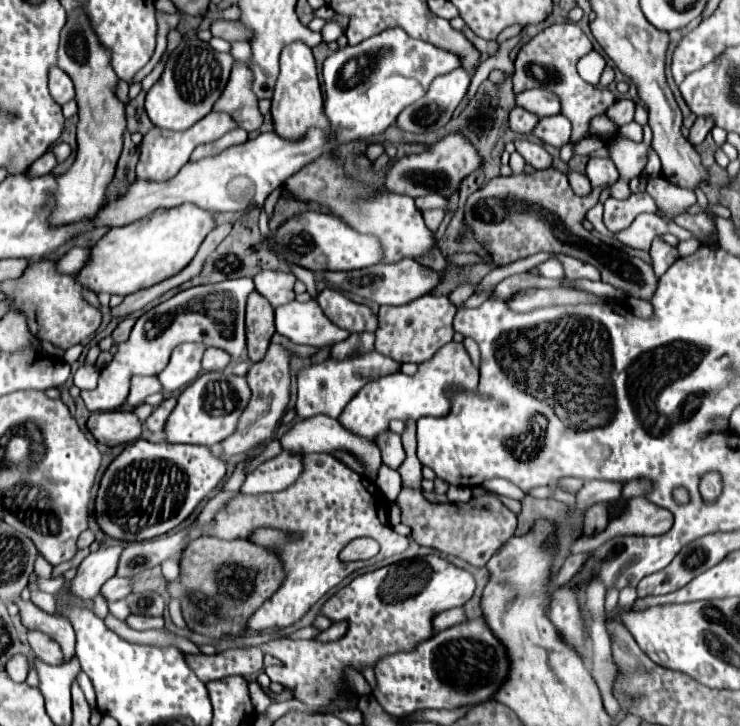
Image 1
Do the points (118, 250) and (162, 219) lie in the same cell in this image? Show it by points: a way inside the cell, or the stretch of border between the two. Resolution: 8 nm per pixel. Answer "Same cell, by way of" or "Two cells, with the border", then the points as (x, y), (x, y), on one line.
Same cell, by way of (141, 241)

